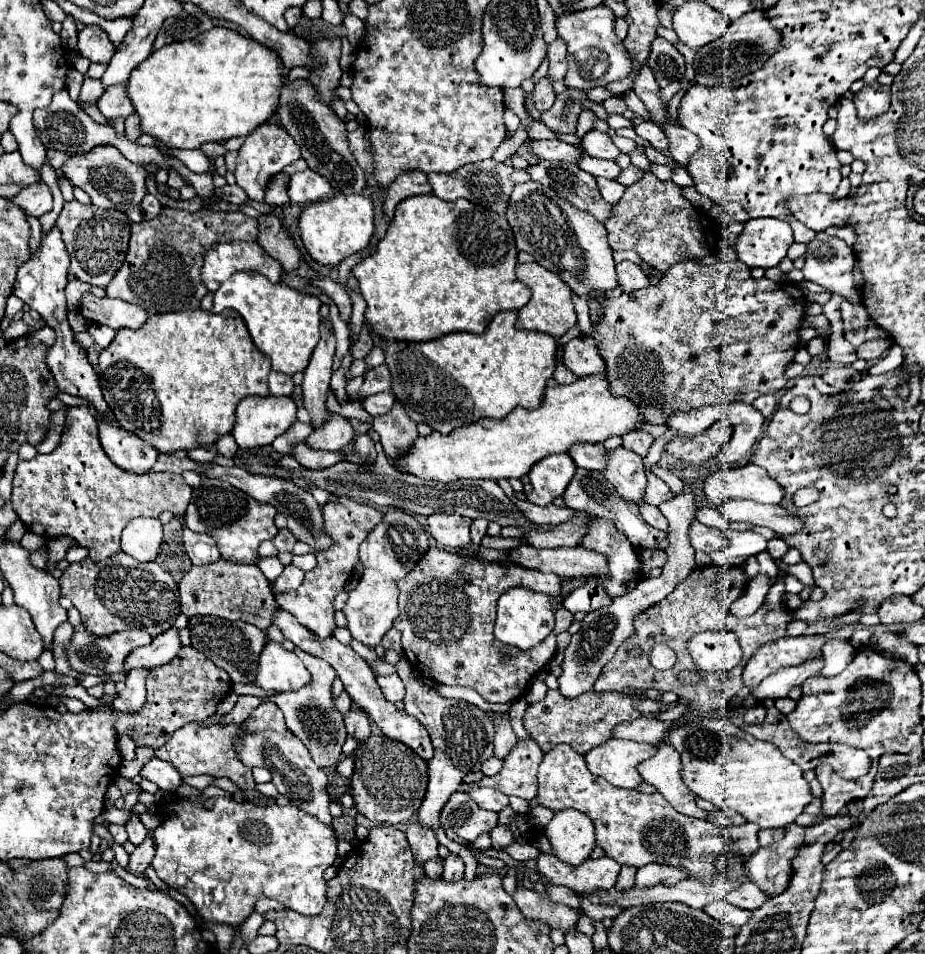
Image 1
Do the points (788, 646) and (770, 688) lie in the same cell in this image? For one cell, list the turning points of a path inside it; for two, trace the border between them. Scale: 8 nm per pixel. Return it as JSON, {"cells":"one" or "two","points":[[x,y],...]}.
{"cells":"two","points":[[752,689],[759,687],[762,680],[771,676],[774,672],[784,668],[800,666],[806,660],[818,658],[822,655]]}

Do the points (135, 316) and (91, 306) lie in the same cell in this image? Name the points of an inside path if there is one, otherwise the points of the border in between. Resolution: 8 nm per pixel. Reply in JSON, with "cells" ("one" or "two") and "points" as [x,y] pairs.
{"cells":"one","points":[[113,312]]}

